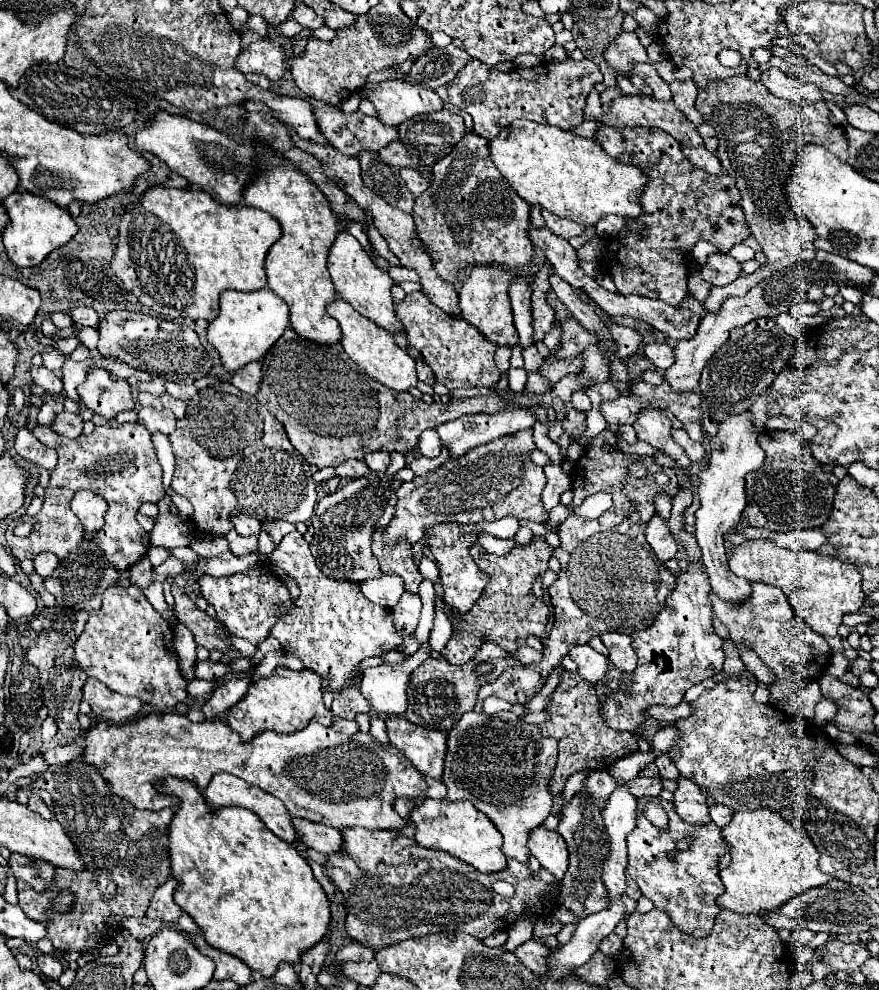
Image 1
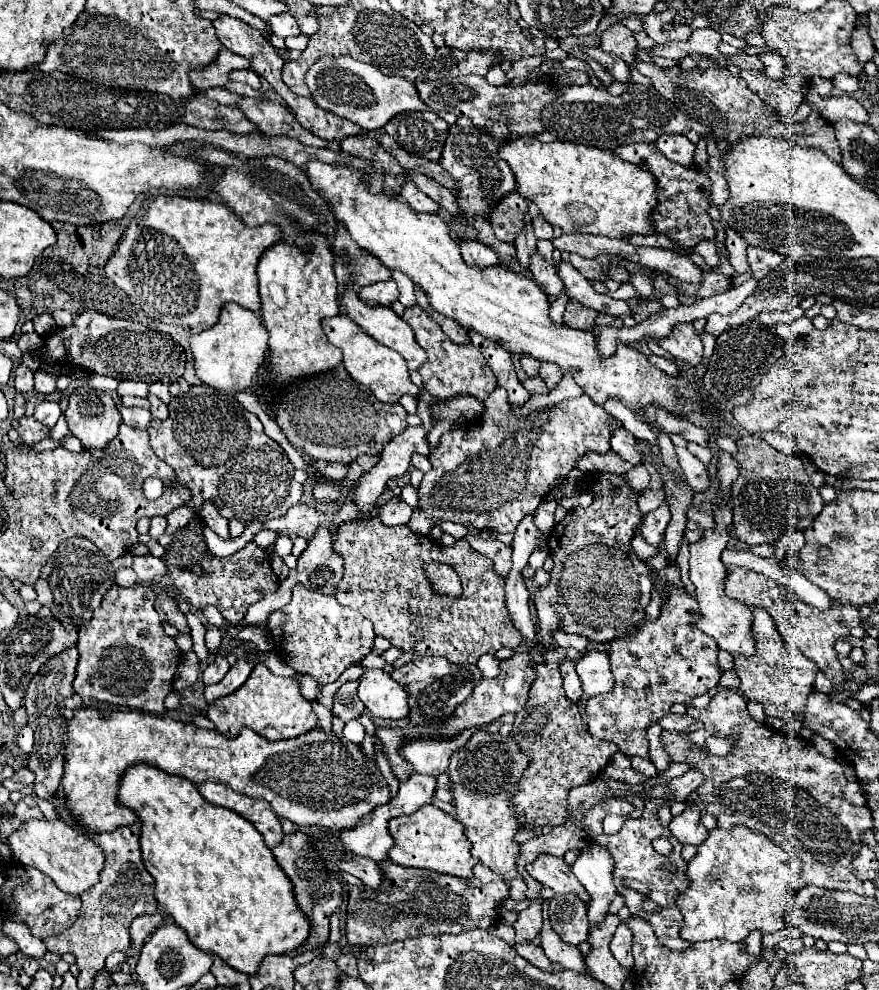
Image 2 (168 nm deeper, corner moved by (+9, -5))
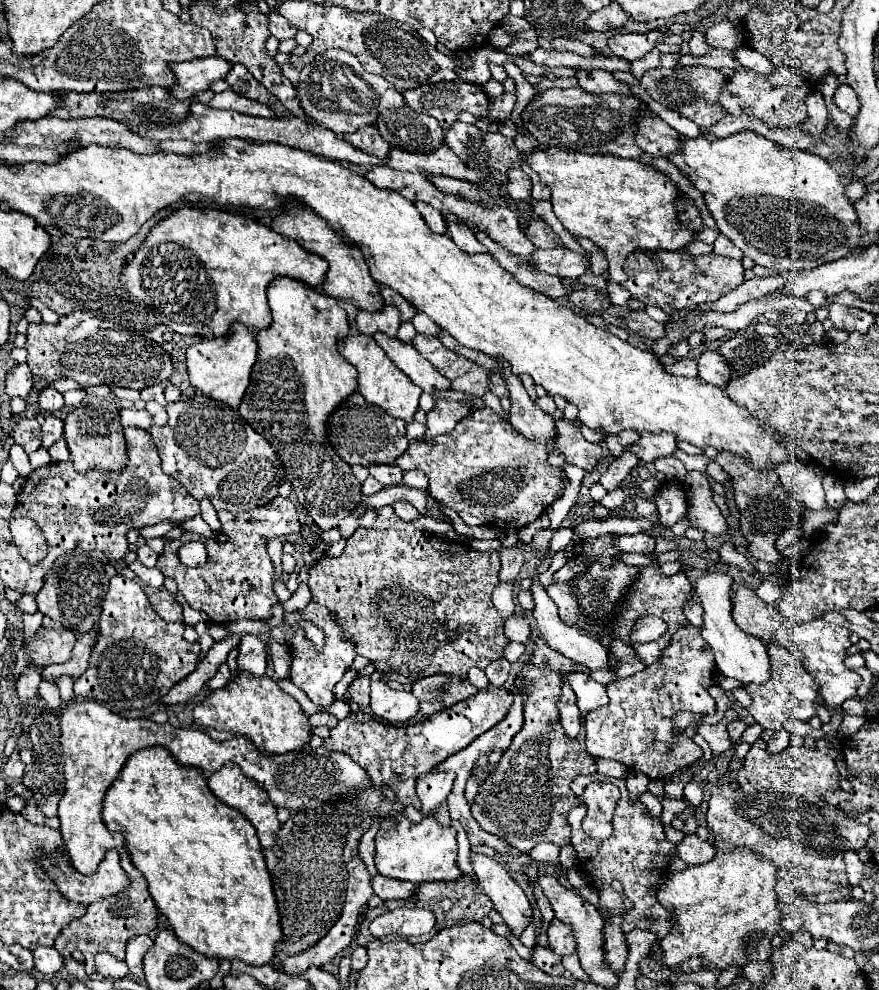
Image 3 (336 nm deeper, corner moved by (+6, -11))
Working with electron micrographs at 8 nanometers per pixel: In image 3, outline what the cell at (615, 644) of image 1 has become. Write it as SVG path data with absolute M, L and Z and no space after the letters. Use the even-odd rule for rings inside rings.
M573 672L573 674L567 676L567 682L571 684L571 688L573 688L575 696L577 696L577 706L583 712L591 712L591 710L601 708L601 706L605 706L609 702L607 694L605 694L605 686L599 684L597 680L593 680L587 674Z

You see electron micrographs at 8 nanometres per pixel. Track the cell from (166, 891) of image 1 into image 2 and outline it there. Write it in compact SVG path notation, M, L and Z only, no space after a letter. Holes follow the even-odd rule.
M156 910L154 914L142 914L138 918L134 918L134 922L130 924L130 938L132 938L132 944L134 948L126 952L126 956L134 956L140 952L144 940L164 924L164 916L160 910Z

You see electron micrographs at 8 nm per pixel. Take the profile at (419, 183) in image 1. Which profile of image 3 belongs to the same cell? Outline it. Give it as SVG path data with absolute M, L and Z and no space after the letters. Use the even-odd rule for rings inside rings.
M415 204L415 208L417 208L419 214L423 216L425 224L431 228L431 232L435 232L435 234L447 234L447 226L445 226L445 222L443 222L441 212L437 212L435 208L429 208L427 204Z

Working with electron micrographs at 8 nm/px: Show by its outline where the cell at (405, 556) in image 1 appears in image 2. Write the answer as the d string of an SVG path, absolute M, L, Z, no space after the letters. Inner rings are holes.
M380 516L370 520L352 520L340 526L336 534L336 552L344 558L344 578L336 586L336 598L342 606L348 606L368 620L372 620L376 636L384 636L392 646L404 648L404 652L414 650L416 656L442 656L452 664L476 664L480 656L494 654L500 648L516 648L522 644L524 636L514 626L510 612L504 602L504 578L496 574L490 558L478 554L466 540L456 540L454 546L442 546L428 536L412 534L408 526L386 526ZM422 562L450 562L458 572L464 594L462 598L440 598L430 590L430 582L422 574Z

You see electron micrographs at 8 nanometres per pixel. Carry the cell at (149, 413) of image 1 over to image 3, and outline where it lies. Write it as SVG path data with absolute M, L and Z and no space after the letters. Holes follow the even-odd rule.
M125 408L119 412L121 414L121 424L123 428L129 428L129 426L137 426L137 428L143 428L143 430L149 430L153 426L151 422L151 416L147 410L139 410L139 408Z

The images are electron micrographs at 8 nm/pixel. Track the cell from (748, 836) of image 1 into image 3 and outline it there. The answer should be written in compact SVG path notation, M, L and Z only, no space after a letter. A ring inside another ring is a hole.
M735 848L733 852L717 850L715 858L703 866L689 866L683 872L671 874L657 892L657 900L673 914L673 928L659 940L659 952L667 968L677 968L689 958L701 958L709 970L727 970L737 966L743 970L749 962L765 962L771 956L771 938L781 932L777 910L777 894L773 892L777 880L777 868L773 862L753 856L749 848Z

